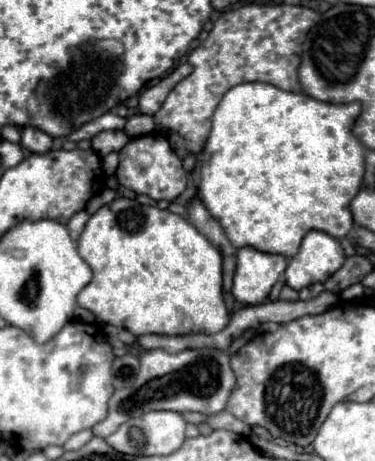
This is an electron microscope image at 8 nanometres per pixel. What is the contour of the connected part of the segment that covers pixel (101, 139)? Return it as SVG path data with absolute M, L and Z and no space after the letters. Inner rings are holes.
M104 131L104 133L98 133L94 139L92 139L92 149L104 157L112 151L120 151L130 139L122 133L122 131Z

